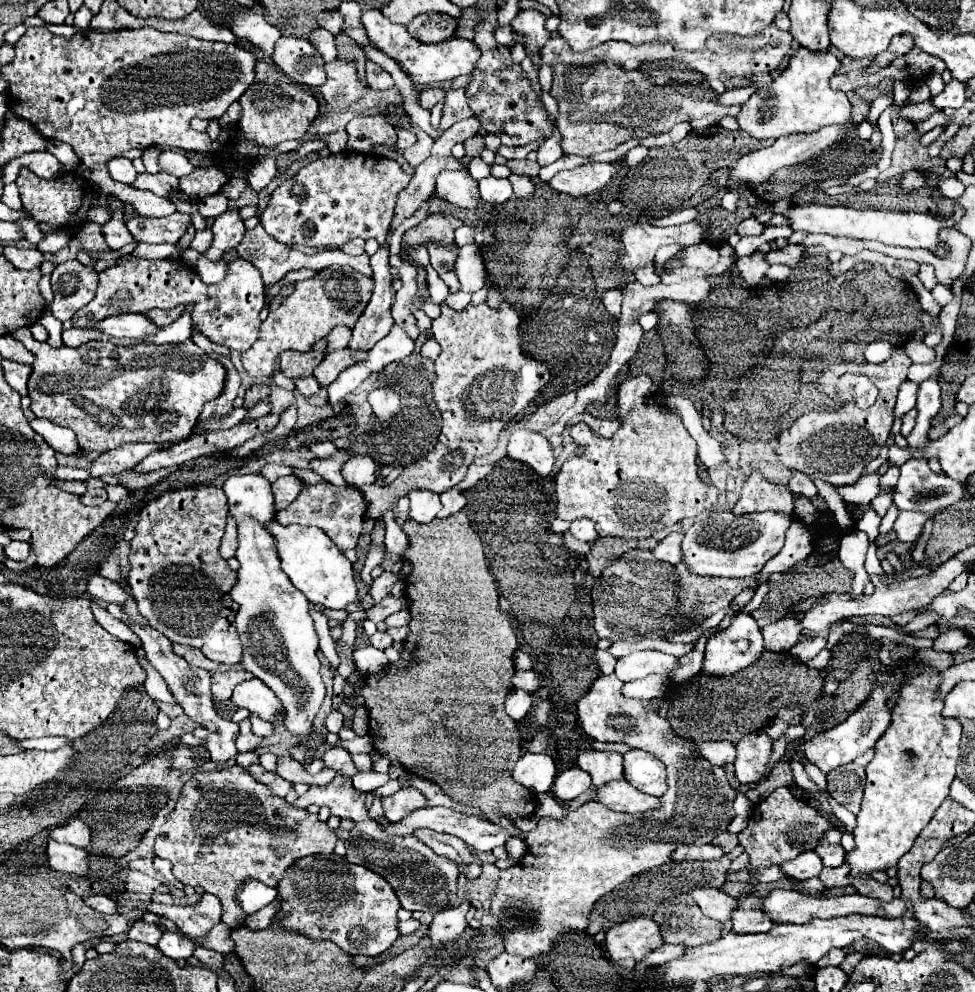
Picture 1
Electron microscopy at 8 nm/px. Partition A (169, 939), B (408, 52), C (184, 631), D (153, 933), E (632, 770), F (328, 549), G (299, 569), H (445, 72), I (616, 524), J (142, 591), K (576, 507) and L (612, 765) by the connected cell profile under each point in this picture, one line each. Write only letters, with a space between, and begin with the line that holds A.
A
B H
C J
D
E
F G
I K
L

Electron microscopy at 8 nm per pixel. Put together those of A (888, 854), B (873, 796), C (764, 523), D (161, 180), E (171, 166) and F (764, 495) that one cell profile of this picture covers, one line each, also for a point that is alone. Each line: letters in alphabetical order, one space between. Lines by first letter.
A B
C
D
E
F

